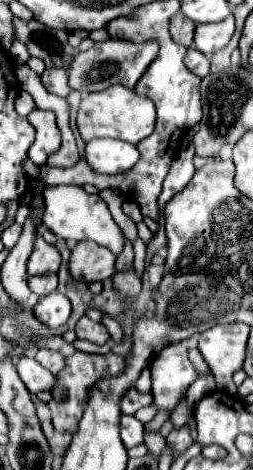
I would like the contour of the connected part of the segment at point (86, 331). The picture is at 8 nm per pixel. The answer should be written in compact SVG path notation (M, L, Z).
M86 315L76 323L76 337L82 341L90 341L94 345L104 345L110 339L110 333L106 331L106 327L102 323L94 323L90 321Z

